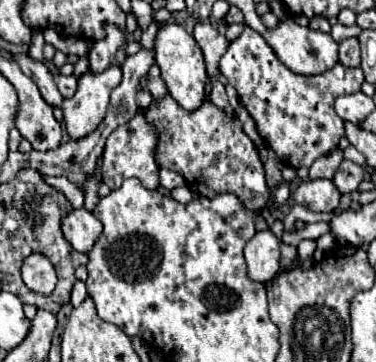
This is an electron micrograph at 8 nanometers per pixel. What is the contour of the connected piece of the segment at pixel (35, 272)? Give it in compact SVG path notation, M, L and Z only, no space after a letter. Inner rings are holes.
M33 253L25 259L25 263L21 267L21 275L23 275L25 285L31 291L41 293L41 295L51 295L57 285L57 275L55 275L53 265L49 263L47 257L43 257L39 253Z

